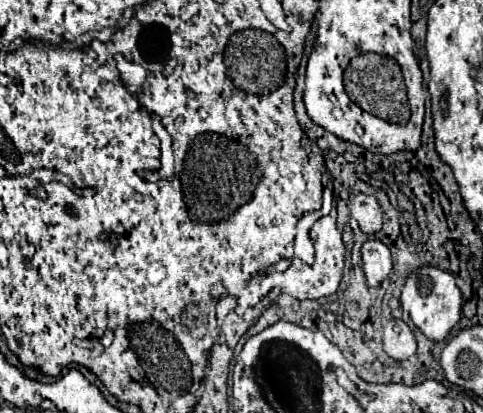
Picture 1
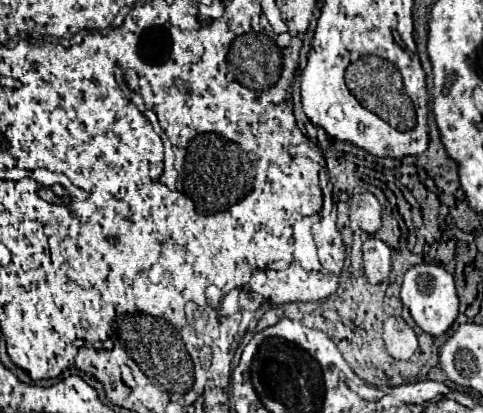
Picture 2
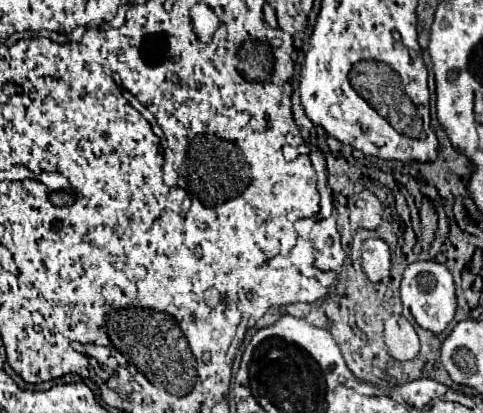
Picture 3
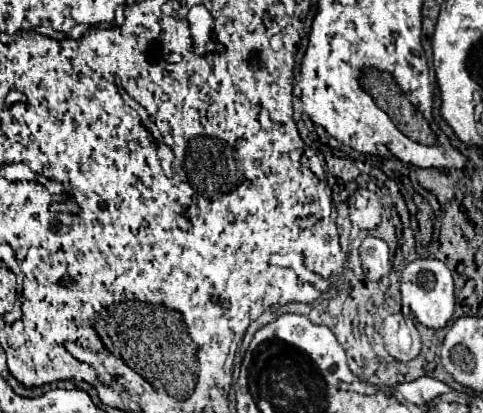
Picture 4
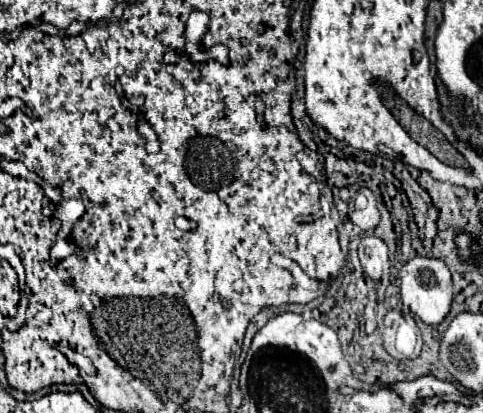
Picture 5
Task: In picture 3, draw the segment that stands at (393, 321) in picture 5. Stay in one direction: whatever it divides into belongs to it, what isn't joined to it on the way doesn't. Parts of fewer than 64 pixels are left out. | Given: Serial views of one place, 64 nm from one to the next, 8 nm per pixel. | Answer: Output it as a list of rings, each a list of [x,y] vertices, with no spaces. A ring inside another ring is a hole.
[[[400,314],[384,322],[384,342],[392,358],[404,362],[414,360],[420,352],[420,340],[414,326]]]

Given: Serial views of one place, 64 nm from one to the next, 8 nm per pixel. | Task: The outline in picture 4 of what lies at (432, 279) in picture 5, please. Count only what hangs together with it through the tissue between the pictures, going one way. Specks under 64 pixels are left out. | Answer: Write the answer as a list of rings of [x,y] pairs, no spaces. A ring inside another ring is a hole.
[[[436,258],[412,260],[402,268],[400,276],[402,304],[406,304],[412,314],[428,328],[442,328],[454,314],[454,282],[448,266]]]

